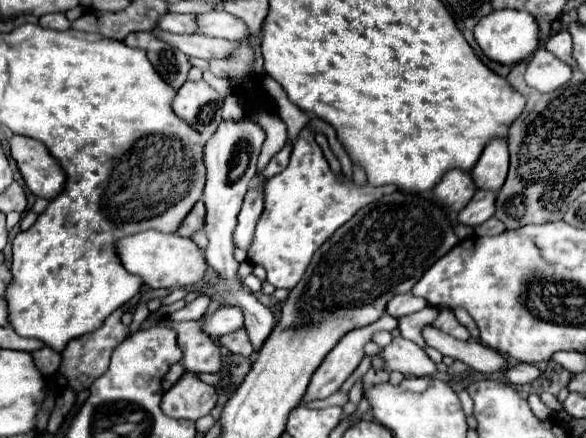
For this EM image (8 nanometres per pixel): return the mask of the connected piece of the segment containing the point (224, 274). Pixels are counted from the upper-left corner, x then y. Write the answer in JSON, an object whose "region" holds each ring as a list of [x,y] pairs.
{"region":[[[239,119],[239,121],[221,121],[219,129],[211,135],[211,139],[205,145],[205,165],[207,165],[207,185],[205,185],[205,207],[207,207],[207,219],[205,219],[205,235],[209,239],[209,247],[205,249],[205,261],[209,267],[213,267],[221,283],[215,287],[209,287],[205,295],[213,297],[217,295],[227,305],[239,307],[245,317],[245,329],[251,337],[251,343],[255,349],[261,349],[263,341],[269,337],[275,317],[269,307],[261,305],[253,293],[243,291],[243,281],[237,277],[239,263],[233,259],[233,231],[237,225],[237,215],[243,203],[243,197],[249,189],[251,179],[257,173],[257,157],[261,151],[261,145],[265,141],[265,129],[251,121],[251,119]]]}

